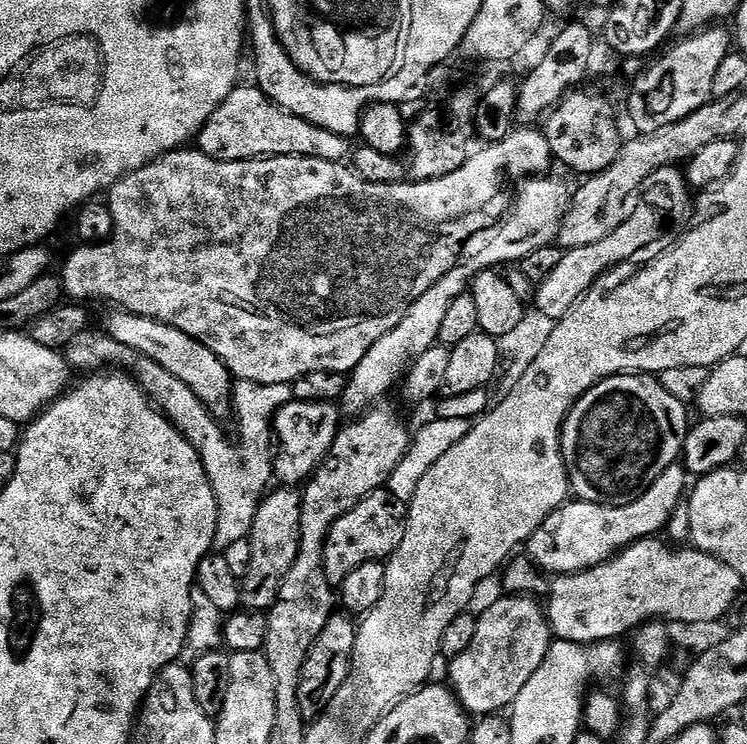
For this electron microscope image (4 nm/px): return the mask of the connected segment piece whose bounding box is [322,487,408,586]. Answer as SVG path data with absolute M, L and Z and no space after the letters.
M387 487L372 492L354 510L342 514L334 526L330 526L330 534L326 534L326 546L322 554L322 566L326 578L339 586L346 578L358 570L358 566L366 566L366 562L375 560L384 562L402 546L402 538L406 534L408 525L408 504L400 501Z

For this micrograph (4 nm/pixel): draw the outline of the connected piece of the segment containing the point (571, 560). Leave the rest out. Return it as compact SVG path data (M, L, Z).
M683 463L671 464L658 480L653 480L652 485L647 488L634 502L622 506L610 506L609 504L595 504L586 502L579 498L569 499L563 506L556 509L534 530L534 534L528 539L526 545L527 559L531 560L541 572L545 574L567 574L570 572L581 572L587 568L598 566L606 562L611 556L617 556L621 550L628 548L634 542L647 540L663 533L671 516L677 507L682 504L686 496L686 485L690 477L684 471Z

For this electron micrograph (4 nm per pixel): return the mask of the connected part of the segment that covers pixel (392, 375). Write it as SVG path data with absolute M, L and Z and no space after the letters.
M541 174L522 180L502 219L485 231L471 235L461 245L448 272L414 302L394 330L388 331L370 346L370 350L363 355L358 366L349 372L345 381L343 394L338 401L343 417L355 418L385 399L392 386L401 381L412 361L437 345L447 308L455 298L469 291L474 277L495 268L518 264L527 254L547 248L557 241L568 208L570 187L562 179L552 175Z

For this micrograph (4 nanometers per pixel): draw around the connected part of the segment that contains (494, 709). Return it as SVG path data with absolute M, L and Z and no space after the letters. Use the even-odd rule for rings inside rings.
M508 594L503 598L505 600L494 601L484 613L479 613L470 646L462 650L462 654L451 657L449 663L452 664L448 668L448 676L452 679L450 687L464 711L476 718L503 713L514 703L518 694L522 694L522 686L534 678L534 670L542 666L554 639L539 599L528 594Z

